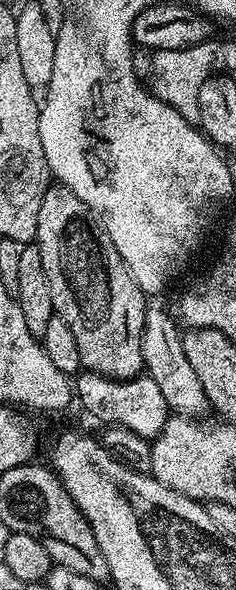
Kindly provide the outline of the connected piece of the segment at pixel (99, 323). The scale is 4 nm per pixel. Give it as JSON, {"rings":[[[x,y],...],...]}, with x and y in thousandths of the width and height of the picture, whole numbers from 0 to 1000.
{"rings":[[[220,312],[203,315],[191,325],[191,339],[174,339],[174,359],[157,359],[157,393],[165,395],[157,415],[174,427],[174,441],[191,447],[191,468],[208,468],[208,495],[225,495],[225,522],[237,534],[267,539],[275,549],[292,549],[309,571],[326,575],[326,597],[343,597],[352,627],[394,634],[436,634],[449,641],[593,639],[610,632],[597,569],[614,556],[614,536],[623,534],[631,512],[597,495],[597,488],[581,488],[581,475],[564,475],[564,468],[547,461],[530,441],[513,441],[496,420],[479,420],[479,407],[462,407],[462,400],[436,392],[436,383],[419,376],[419,371],[403,368],[403,361],[373,353],[360,339],[335,337],[288,315]]]}

